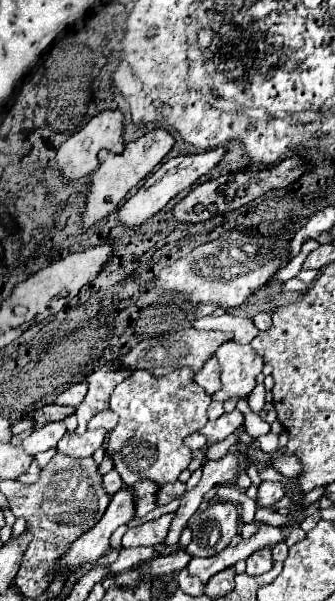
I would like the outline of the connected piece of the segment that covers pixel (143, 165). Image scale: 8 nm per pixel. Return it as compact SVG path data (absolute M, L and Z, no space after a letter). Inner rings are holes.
M155 129L145 133L143 137L139 137L137 141L127 143L123 153L111 153L111 151L99 151L99 167L89 175L89 183L87 183L87 197L85 197L85 211L81 215L79 225L81 227L93 227L97 221L105 219L109 213L113 213L117 209L117 205L125 199L125 195L129 193L131 187L135 187L147 173L151 173L155 169L155 165L171 151L175 139L163 131L163 129Z

